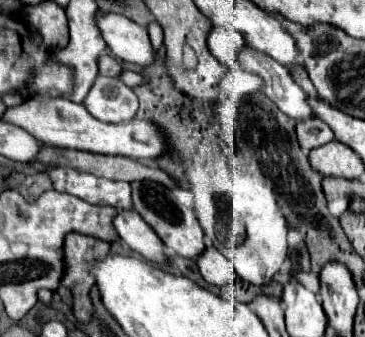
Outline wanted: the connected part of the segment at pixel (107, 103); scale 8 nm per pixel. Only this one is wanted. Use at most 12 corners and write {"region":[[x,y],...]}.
{"region":[[97,76],[83,104],[97,120],[133,120],[135,92]]}

